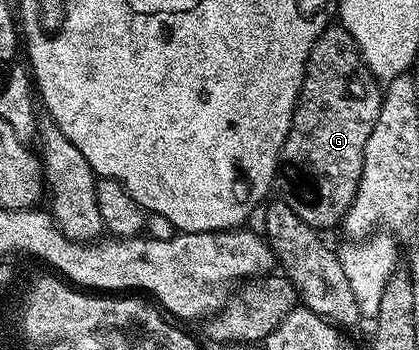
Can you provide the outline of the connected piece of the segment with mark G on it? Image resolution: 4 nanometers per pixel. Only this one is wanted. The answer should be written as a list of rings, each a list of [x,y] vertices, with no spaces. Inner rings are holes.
[[[341,24],[327,25],[306,63],[302,92],[280,158],[280,173],[286,176],[284,199],[312,228],[325,231],[329,225],[337,226],[354,202],[364,167],[364,147],[376,127],[383,92],[362,62],[352,35]]]

